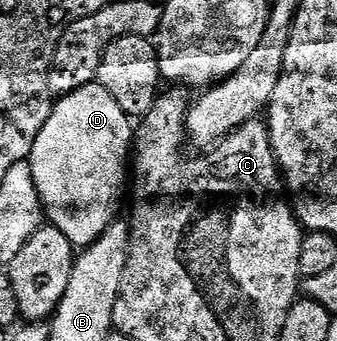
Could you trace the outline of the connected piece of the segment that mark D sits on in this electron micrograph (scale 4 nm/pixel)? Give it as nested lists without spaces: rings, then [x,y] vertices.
[[[98,84],[81,88],[58,99],[51,107],[51,115],[41,128],[33,144],[30,156],[33,180],[43,201],[45,218],[65,236],[69,236],[72,246],[86,248],[95,243],[105,232],[105,228],[116,221],[115,209],[123,194],[123,185],[129,182],[129,159],[133,154],[133,122],[128,114],[121,112],[117,100],[105,92]]]

